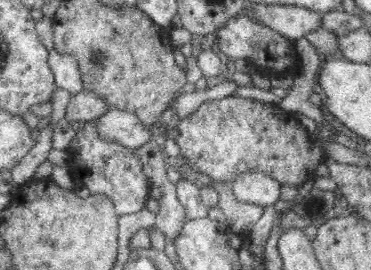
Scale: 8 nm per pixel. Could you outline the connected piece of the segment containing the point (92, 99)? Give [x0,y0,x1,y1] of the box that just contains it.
[64,91,111,126]

